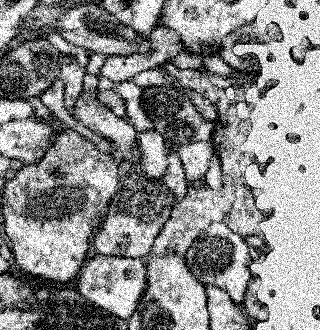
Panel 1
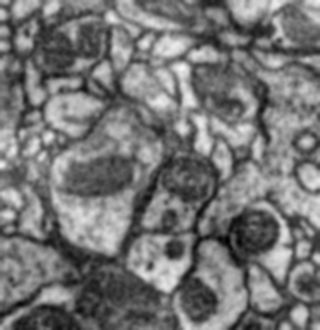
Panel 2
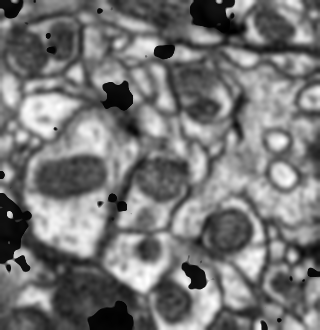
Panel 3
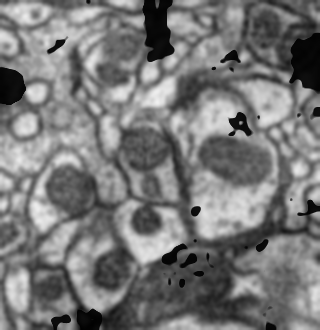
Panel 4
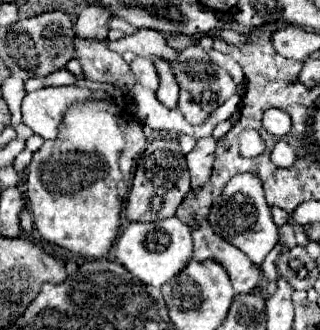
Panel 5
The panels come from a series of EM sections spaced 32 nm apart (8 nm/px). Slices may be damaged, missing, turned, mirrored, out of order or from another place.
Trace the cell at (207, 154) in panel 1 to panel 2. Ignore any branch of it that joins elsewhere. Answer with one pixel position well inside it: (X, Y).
(240, 137)

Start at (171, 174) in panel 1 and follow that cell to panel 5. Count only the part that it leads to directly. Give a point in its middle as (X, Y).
(200, 161)

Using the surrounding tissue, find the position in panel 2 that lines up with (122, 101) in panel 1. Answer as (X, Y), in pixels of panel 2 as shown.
(169, 77)

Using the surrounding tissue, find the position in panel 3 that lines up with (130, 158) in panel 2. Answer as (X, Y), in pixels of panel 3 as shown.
(103, 159)

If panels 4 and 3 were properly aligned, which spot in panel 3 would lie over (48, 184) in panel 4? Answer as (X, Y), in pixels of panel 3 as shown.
(250, 230)

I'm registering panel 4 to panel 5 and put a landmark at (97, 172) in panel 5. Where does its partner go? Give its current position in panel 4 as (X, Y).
(211, 159)

